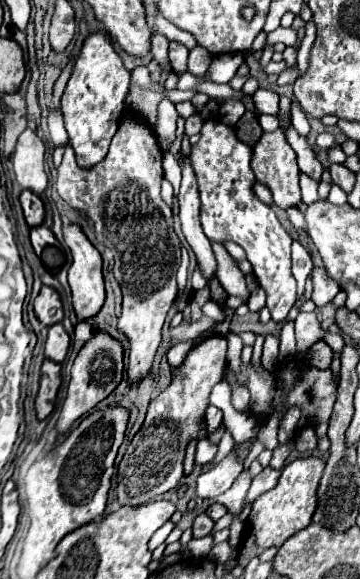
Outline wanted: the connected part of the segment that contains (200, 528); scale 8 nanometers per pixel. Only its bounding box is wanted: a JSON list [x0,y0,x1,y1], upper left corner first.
[191,513,213,539]

